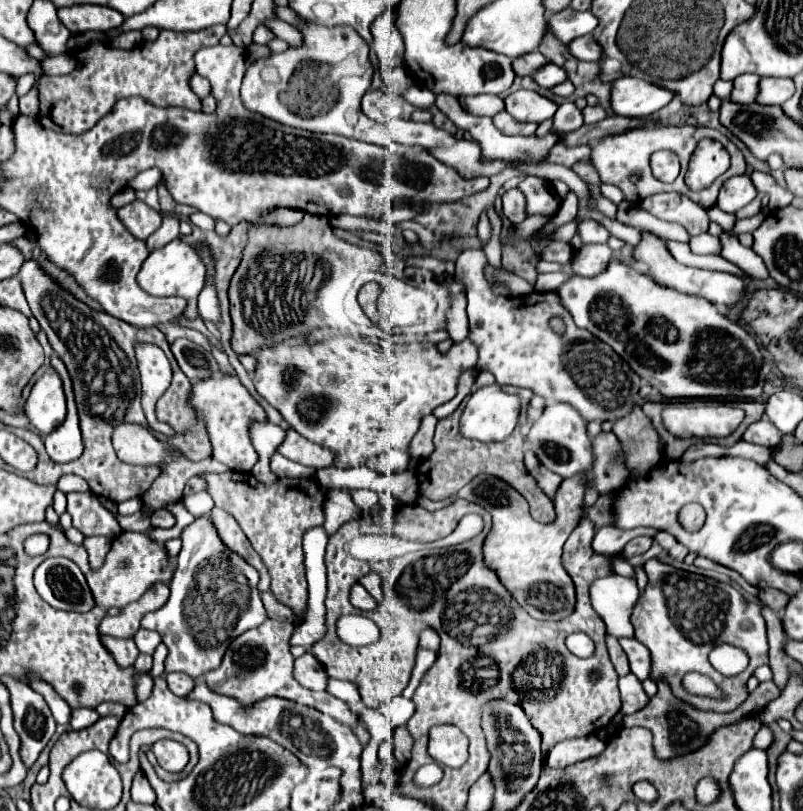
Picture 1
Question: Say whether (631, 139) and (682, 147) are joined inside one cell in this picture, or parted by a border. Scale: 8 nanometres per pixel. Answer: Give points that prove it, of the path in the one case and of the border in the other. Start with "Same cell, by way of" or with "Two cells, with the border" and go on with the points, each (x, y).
Same cell, by way of (657, 137)

